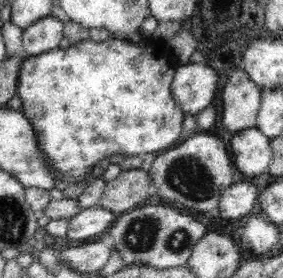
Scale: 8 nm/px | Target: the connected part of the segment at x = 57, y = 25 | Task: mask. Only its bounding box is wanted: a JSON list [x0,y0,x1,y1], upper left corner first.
[22,17,64,57]

